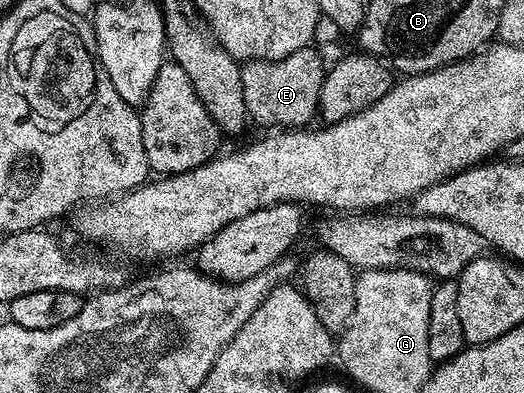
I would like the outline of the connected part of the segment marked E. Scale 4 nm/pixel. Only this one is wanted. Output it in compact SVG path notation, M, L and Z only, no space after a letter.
M311 45L301 47L296 53L292 53L283 59L251 59L241 64L242 84L244 85L244 105L246 114L251 120L254 119L266 129L302 129L307 126L306 123L312 120L318 113L318 102L320 101L320 91L322 82L326 76L327 64L322 64L323 53L317 46Z

